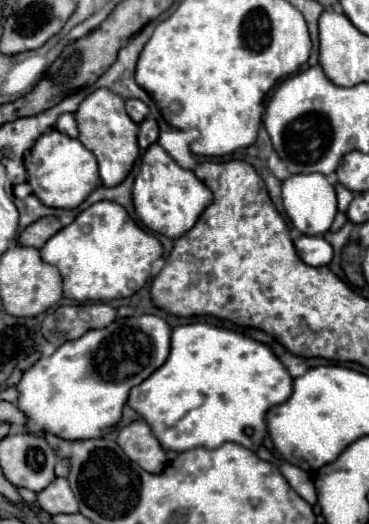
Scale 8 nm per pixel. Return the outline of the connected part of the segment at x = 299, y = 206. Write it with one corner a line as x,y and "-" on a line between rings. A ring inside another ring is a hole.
309,173
309,175
291,175
283,181
283,207
293,223
305,235
323,235
329,231
335,213
337,213
337,195
327,175

